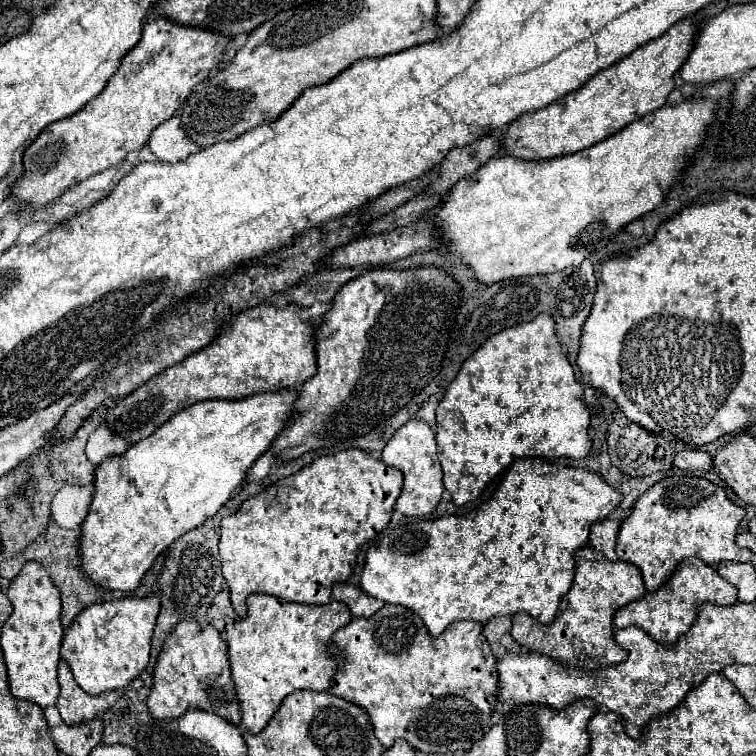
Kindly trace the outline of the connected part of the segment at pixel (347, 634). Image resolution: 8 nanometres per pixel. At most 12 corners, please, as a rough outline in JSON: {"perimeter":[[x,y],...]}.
{"perimeter":[[401,605],[333,641],[331,693],[387,749],[469,749],[497,703],[481,623]]}

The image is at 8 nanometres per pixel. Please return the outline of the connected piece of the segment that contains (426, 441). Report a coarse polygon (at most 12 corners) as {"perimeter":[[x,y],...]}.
{"perimeter":[[417,419],[387,441],[383,463],[401,469],[395,509],[433,513],[441,495],[435,433]]}

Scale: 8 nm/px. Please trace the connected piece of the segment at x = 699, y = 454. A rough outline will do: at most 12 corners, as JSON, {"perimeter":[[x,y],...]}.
{"perimeter":[[684,450],[673,464],[681,470],[709,471],[713,459],[703,451]]}

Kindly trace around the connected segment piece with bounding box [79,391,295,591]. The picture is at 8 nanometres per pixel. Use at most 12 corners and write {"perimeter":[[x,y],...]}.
{"perimeter":[[293,393],[199,401],[105,459],[83,573],[135,591],[283,429]]}

